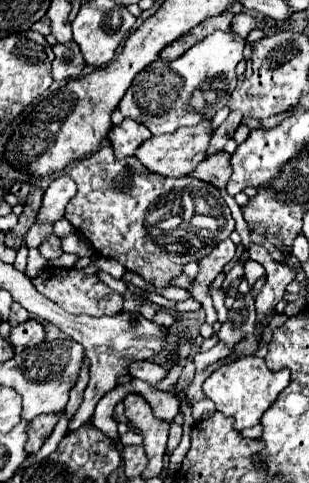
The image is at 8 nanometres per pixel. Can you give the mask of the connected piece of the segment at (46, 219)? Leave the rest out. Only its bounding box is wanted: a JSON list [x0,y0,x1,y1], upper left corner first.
[38,175,76,223]

